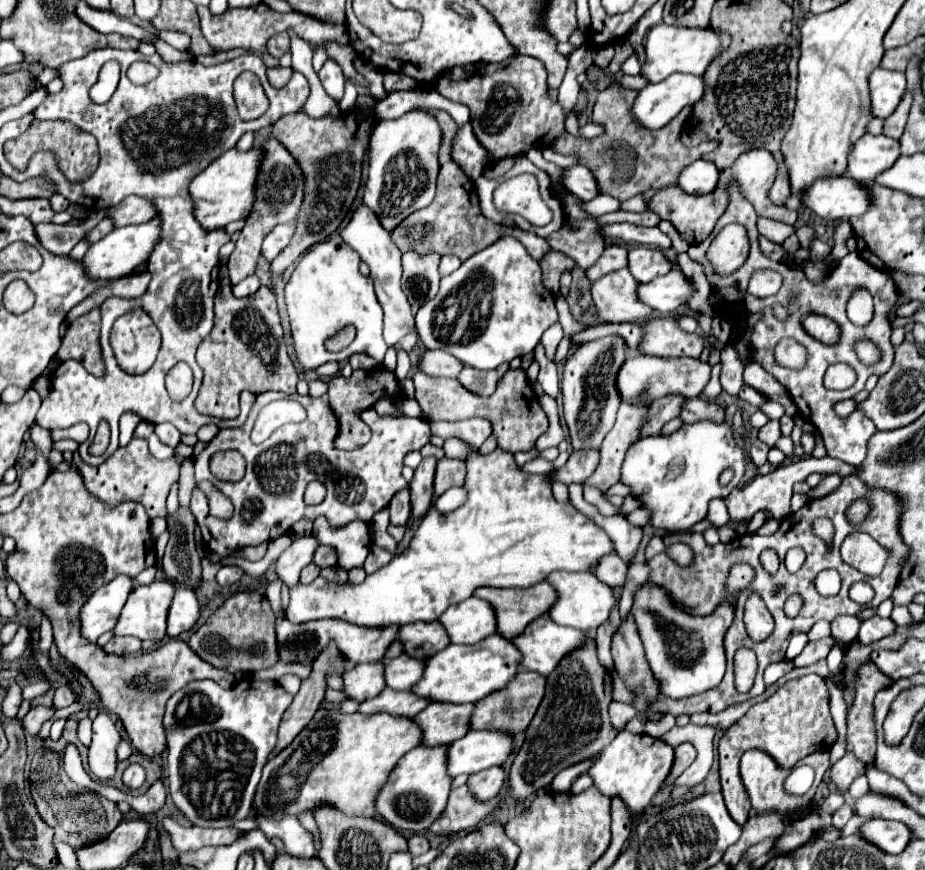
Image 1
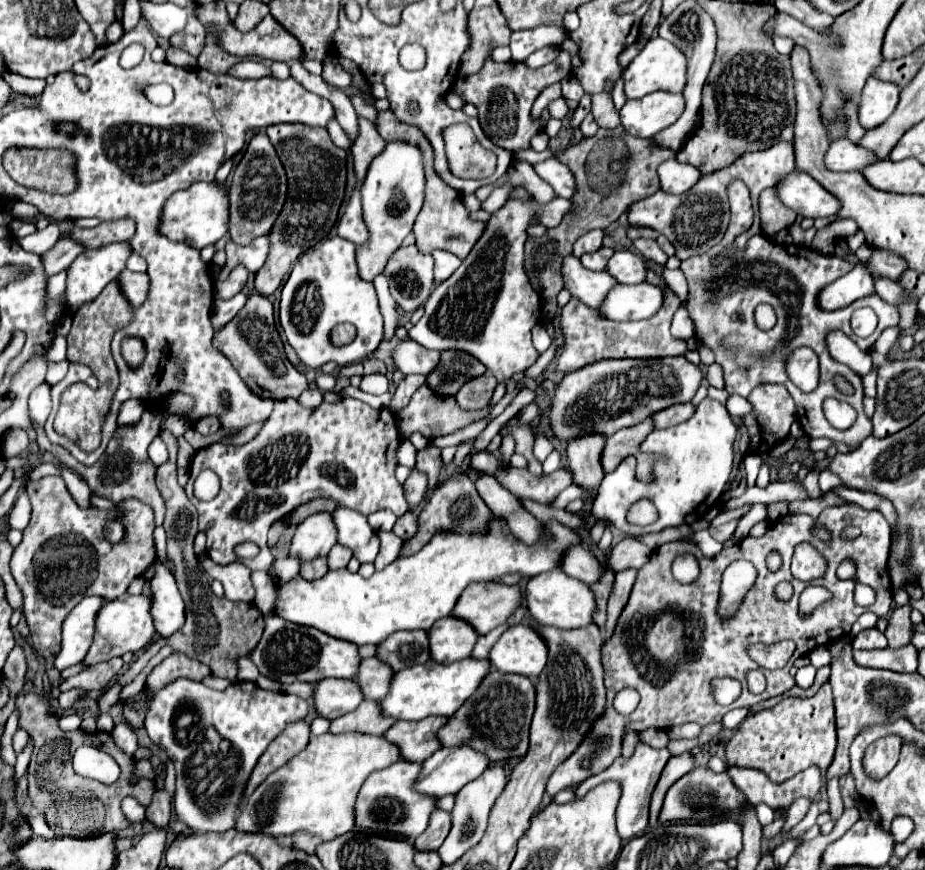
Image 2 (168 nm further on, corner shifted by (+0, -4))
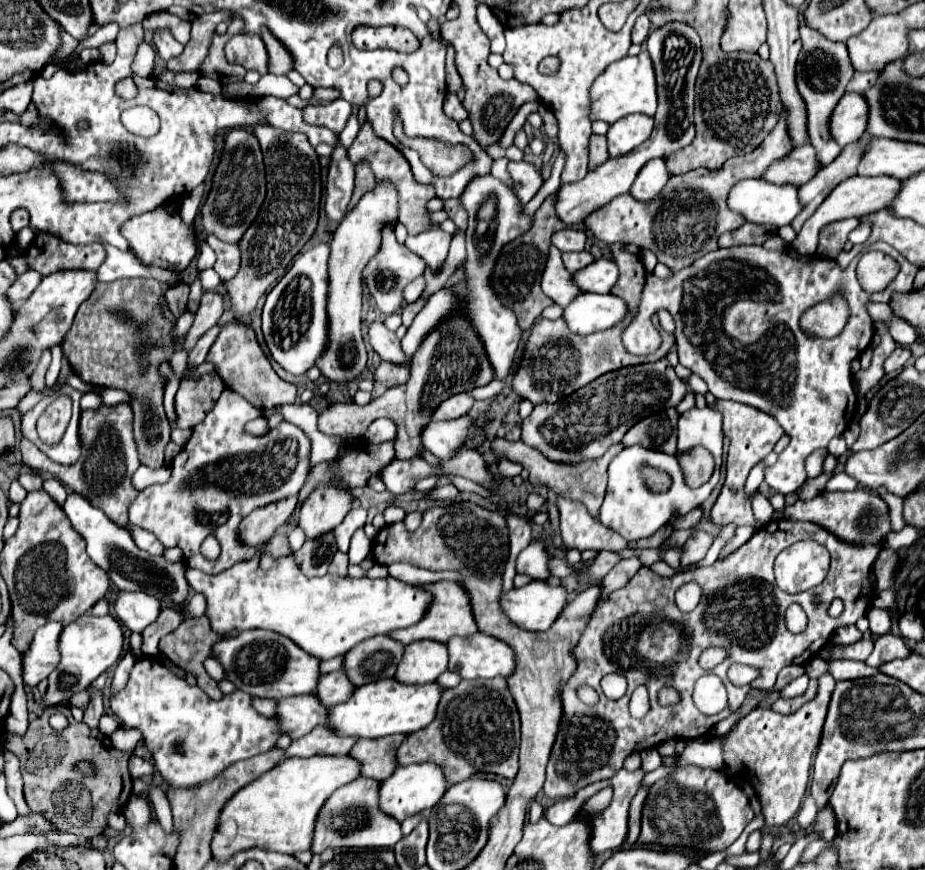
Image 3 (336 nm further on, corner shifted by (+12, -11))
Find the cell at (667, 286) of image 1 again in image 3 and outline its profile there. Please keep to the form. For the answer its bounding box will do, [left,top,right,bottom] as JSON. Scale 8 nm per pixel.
[562,294,626,334]

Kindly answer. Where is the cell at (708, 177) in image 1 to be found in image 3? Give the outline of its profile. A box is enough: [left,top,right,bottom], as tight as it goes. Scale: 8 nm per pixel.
[630,158,670,202]

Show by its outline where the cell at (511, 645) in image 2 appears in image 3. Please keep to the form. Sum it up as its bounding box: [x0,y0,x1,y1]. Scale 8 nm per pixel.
[446,632,514,680]

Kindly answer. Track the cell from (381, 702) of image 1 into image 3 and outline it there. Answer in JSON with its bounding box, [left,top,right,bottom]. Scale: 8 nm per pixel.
[284,726,356,758]

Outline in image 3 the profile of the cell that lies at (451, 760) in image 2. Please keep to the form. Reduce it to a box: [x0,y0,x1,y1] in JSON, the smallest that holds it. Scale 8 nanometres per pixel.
[378,762,446,822]

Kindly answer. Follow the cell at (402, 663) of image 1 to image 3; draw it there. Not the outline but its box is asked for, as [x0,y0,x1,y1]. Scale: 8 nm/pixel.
[314,672,354,708]

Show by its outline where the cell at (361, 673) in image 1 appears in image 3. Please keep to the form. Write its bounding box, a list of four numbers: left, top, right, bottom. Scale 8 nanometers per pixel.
[276,694,326,740]

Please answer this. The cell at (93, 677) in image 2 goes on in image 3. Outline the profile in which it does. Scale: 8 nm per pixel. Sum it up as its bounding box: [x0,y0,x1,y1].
[84,688,104,728]

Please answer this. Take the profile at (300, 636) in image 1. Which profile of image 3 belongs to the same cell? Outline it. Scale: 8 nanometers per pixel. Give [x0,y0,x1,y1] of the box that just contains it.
[214,630,318,698]

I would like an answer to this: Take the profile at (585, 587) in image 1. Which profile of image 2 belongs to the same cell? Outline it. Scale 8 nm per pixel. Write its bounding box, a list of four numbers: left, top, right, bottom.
[526,571,596,629]

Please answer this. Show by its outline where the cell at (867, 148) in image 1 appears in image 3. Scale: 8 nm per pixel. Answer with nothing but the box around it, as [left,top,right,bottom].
[762,144,818,186]

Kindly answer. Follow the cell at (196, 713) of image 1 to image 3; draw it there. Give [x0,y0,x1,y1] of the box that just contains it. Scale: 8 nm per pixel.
[110,656,280,786]

